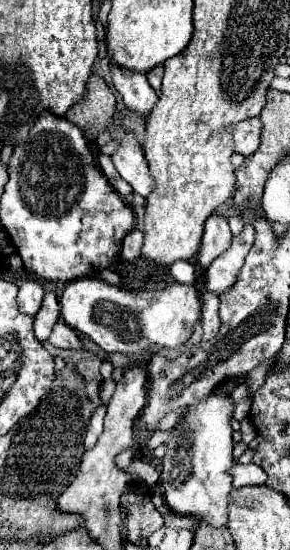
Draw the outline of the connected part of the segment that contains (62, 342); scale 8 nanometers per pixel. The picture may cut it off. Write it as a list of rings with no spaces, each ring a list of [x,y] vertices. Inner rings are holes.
[[[58,321],[58,325],[54,327],[54,333],[50,335],[50,343],[60,349],[76,349],[76,351],[84,349],[78,333],[74,329],[70,329],[64,321]]]

